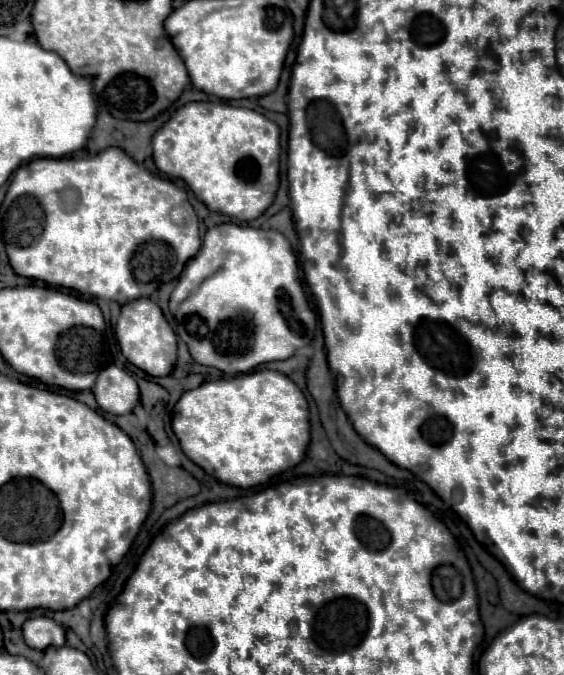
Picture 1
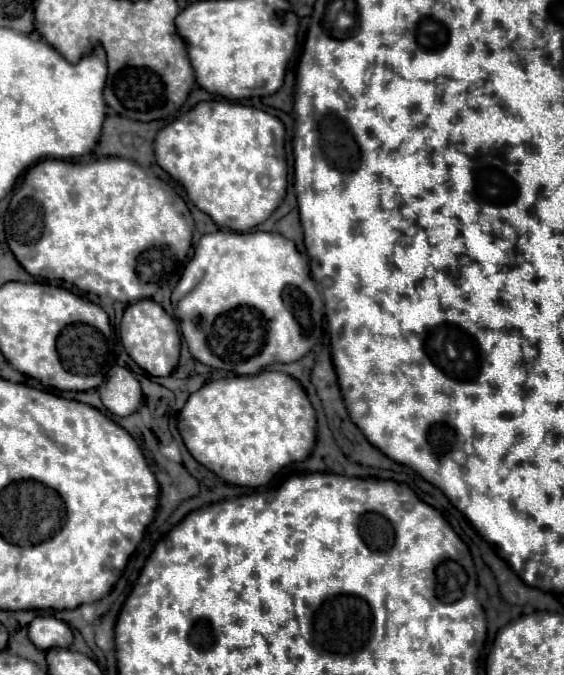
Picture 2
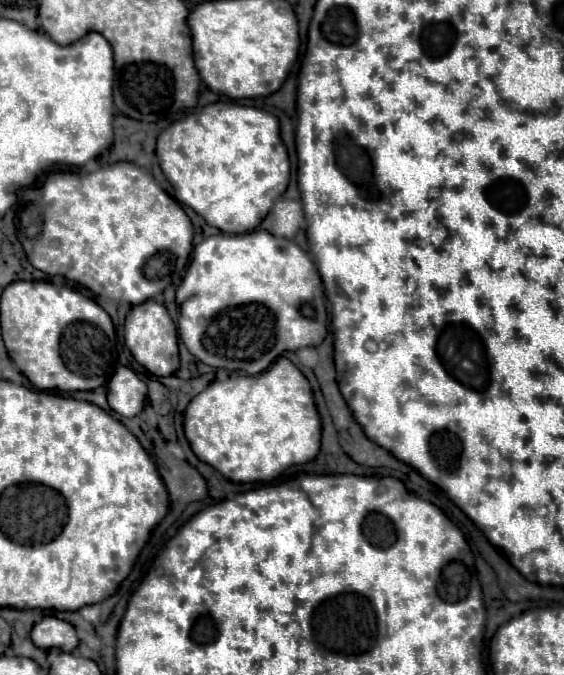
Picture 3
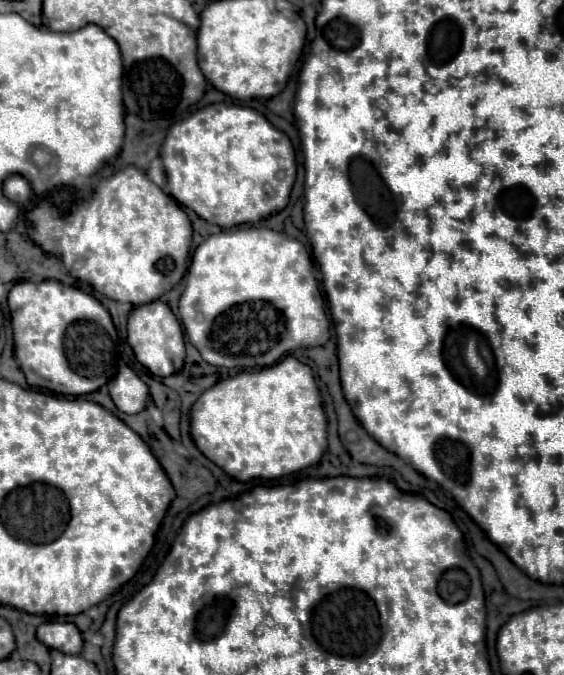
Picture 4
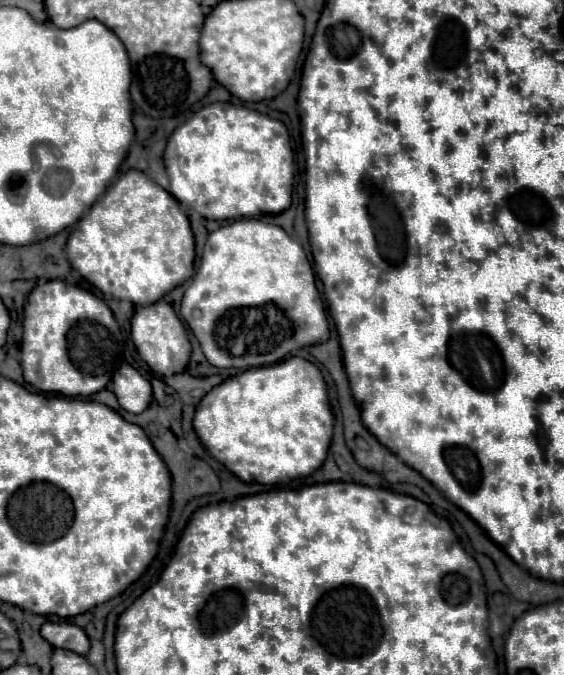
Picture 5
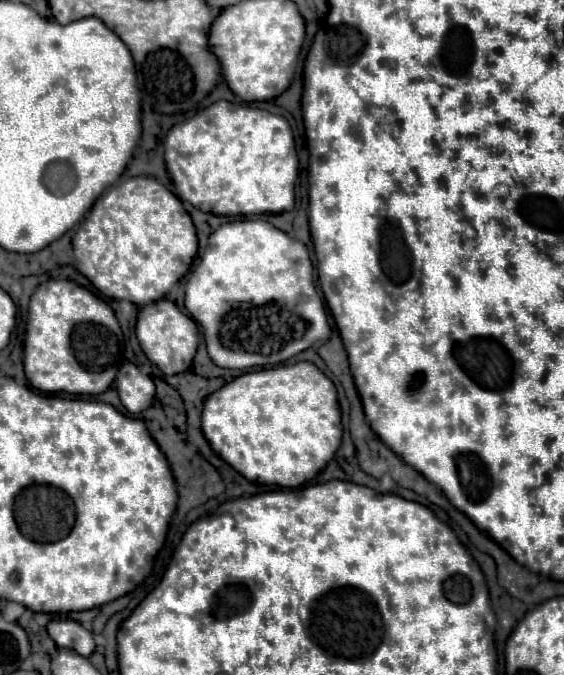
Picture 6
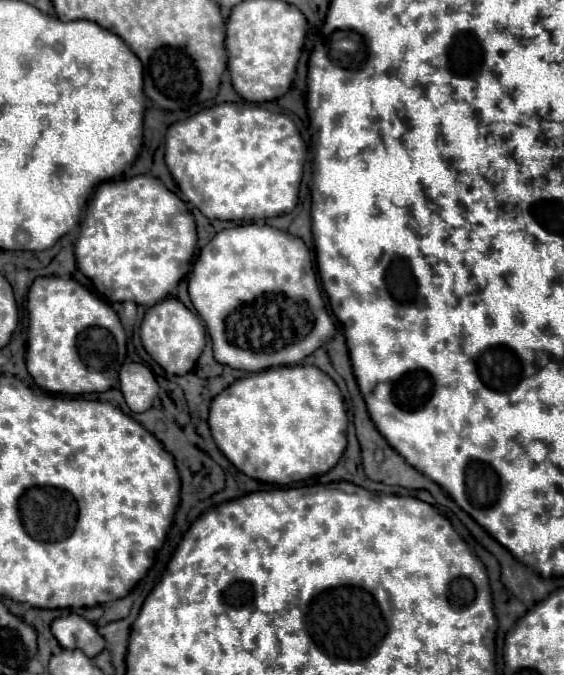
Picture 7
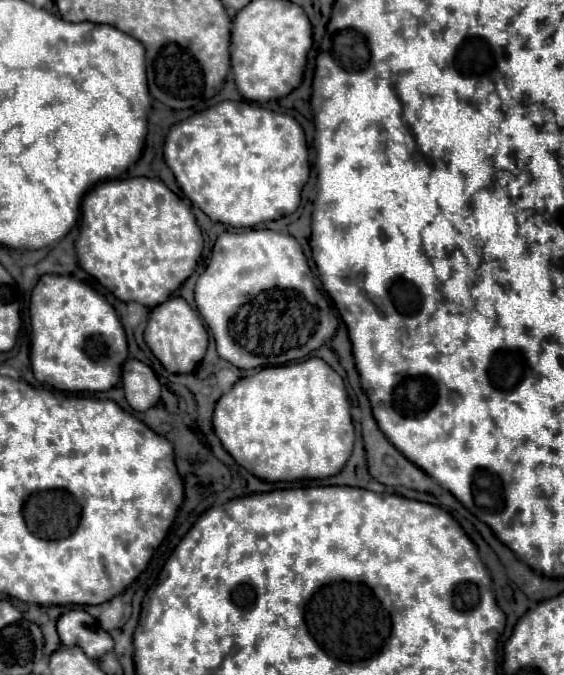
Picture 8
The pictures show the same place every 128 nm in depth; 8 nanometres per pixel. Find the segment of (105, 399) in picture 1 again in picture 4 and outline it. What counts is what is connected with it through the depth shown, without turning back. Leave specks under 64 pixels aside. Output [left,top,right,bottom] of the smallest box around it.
[108,366,148,414]

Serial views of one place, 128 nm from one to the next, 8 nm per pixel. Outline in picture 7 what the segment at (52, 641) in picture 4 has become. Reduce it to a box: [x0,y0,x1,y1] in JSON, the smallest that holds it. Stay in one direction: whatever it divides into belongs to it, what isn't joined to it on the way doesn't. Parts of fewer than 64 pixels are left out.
[52,614,104,656]

